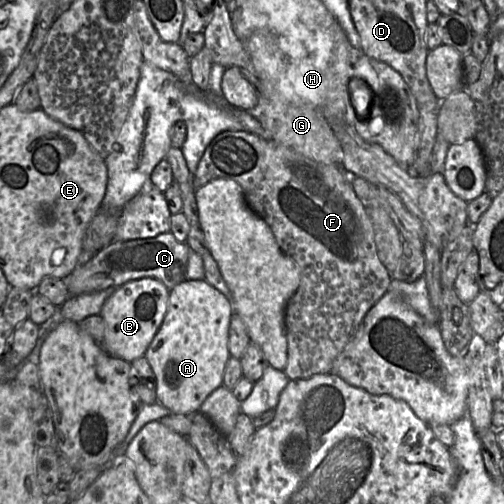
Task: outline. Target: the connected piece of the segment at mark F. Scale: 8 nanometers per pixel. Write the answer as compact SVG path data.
M226 131L217 135L206 148L198 169L193 174L193 187L195 190L198 190L216 179L232 180L241 186L248 206L268 224L281 250L293 259L300 268L301 280L299 288L288 302L285 312L289 353L288 365L285 371L286 376L290 380L306 380L316 375L330 374L337 356L356 335L368 312L389 291L392 282L389 271L379 258L373 224L365 206L354 191L351 175L345 171L341 164L321 164L315 162L272 139L265 139L248 132Z

